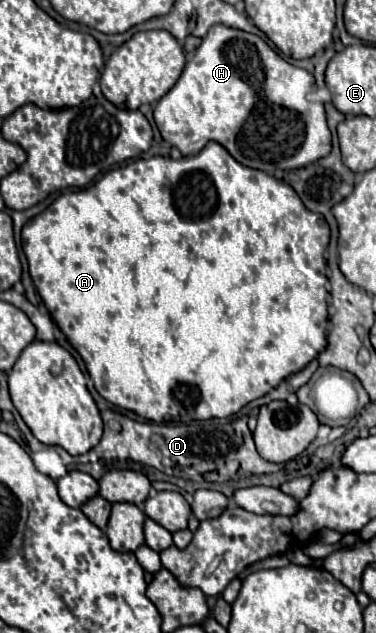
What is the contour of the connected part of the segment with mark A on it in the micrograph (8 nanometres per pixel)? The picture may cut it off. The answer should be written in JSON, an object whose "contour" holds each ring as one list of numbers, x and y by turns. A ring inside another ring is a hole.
{"contour":[[208,142,196,156,180,160,172,160,170,156,152,156,148,160,136,160,128,166,110,170,90,188,58,196,52,206,22,228,22,250,28,258,32,282,58,328,82,356,98,394,114,406,154,422,190,422,232,416,248,402,268,394,268,390,278,386,290,374,302,370,324,350,324,330,328,324,328,278,324,276,324,250,328,240,330,228,326,220,320,214,306,210,298,194,286,182,280,182,262,170,242,166,218,142],[294,248,314,248,314,258,304,252,292,252]]}

